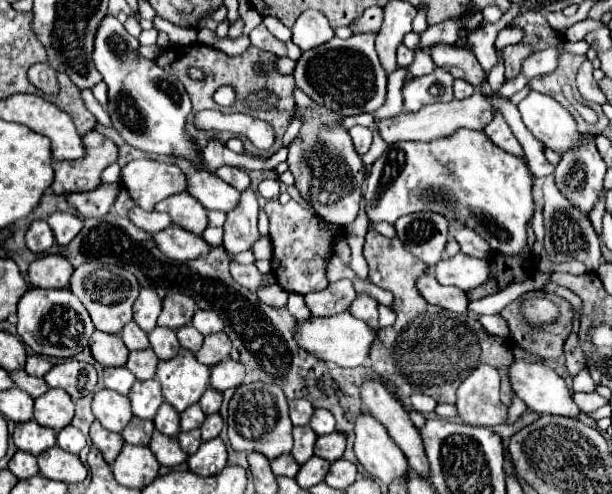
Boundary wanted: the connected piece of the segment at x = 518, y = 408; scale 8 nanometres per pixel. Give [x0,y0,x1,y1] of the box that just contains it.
[506,395,526,425]

